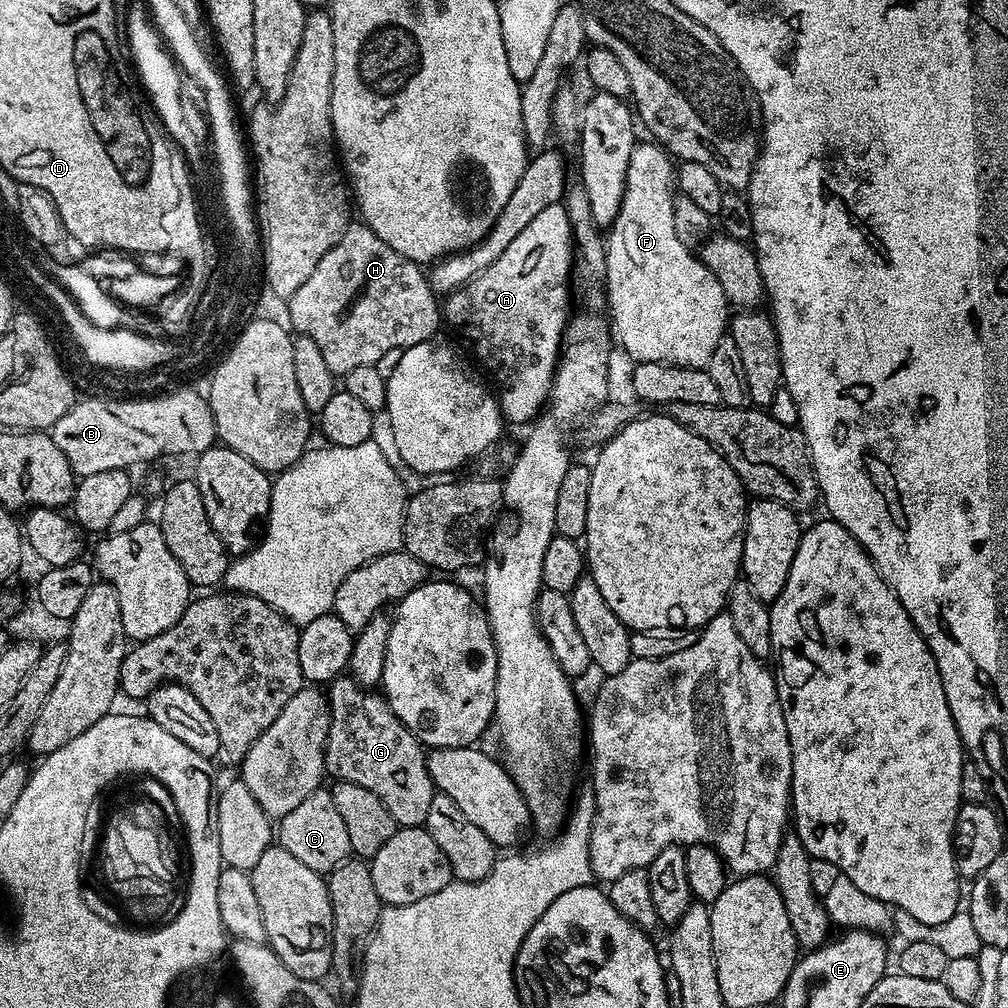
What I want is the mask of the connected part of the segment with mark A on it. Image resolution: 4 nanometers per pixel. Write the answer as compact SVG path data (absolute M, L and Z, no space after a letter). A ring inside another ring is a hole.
M563 203L546 206L546 210L542 210L522 228L497 262L491 263L482 274L456 292L449 293L445 297L446 302L443 301L445 323L449 323L472 344L477 358L494 376L501 415L509 423L533 421L551 395L563 334L570 319L568 300L572 298L569 284L573 267L574 237L568 212Z

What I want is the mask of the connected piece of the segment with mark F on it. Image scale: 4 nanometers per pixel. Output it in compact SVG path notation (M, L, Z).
M655 142L637 143L636 149L630 154L630 164L626 170L626 182L624 186L624 197L621 199L621 206L612 222L612 227L606 232L606 312L610 317L610 331L615 343L624 347L626 355L632 362L645 364L646 362L658 362L659 364L676 364L679 368L703 368L707 369L710 358L714 354L714 346L726 335L726 329L730 324L730 305L718 278L708 267L699 260L695 253L682 246L674 230L674 164L667 152Z

